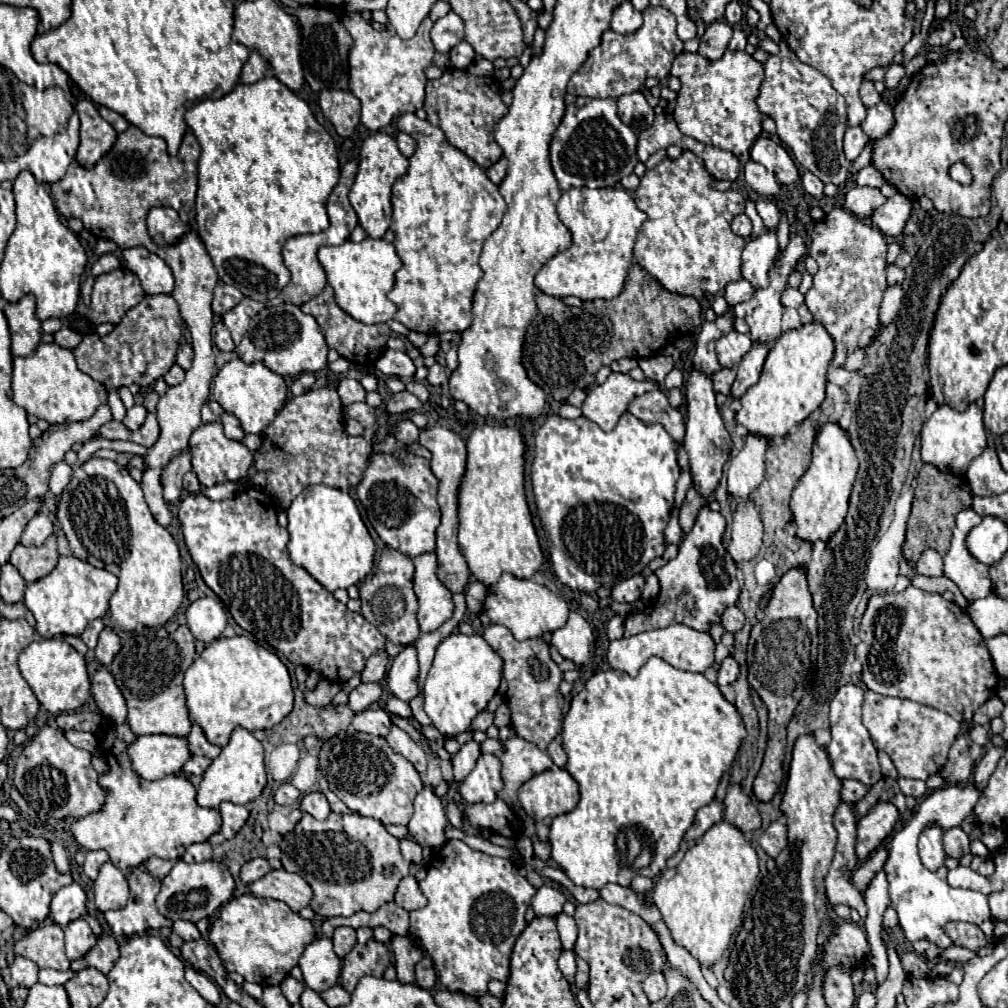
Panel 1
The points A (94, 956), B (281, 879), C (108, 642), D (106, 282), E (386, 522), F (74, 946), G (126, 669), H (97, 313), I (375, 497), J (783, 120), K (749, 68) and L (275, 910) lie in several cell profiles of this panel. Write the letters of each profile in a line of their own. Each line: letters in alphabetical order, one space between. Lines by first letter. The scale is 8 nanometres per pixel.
A
B
C
D H
E I
F
G
J
K
L

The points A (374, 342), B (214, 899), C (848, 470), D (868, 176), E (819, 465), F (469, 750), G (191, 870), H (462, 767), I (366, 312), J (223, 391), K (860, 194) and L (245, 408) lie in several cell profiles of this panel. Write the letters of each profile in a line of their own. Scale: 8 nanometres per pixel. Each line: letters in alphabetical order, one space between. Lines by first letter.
A
B G
C E
D
F H
I
J L
K

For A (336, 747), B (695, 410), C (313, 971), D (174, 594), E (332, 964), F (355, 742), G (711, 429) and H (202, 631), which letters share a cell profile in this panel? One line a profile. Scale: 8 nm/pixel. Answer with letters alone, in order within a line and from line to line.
A F
B G
C E
D
H

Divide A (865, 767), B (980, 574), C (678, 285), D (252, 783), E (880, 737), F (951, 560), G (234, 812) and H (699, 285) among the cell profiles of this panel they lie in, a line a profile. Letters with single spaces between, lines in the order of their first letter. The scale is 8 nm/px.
A
B F
C H
D
E
G

